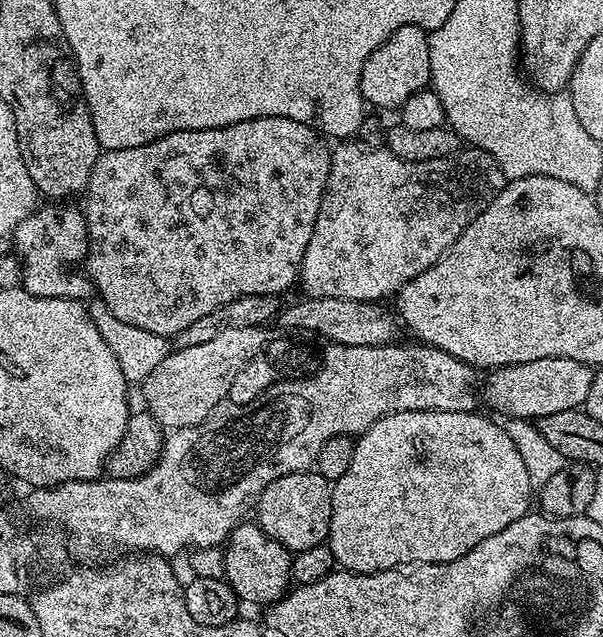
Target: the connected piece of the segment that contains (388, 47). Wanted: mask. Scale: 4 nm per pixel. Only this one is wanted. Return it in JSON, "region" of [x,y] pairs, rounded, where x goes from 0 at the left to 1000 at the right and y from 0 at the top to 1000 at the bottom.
{"region":[[[677,38],[662,41],[642,66],[635,66],[602,97],[602,116],[599,118],[599,155],[607,165],[625,170],[663,171],[682,148],[698,144],[703,138],[713,137],[715,127],[715,85],[711,83],[711,50],[706,46]]]}

